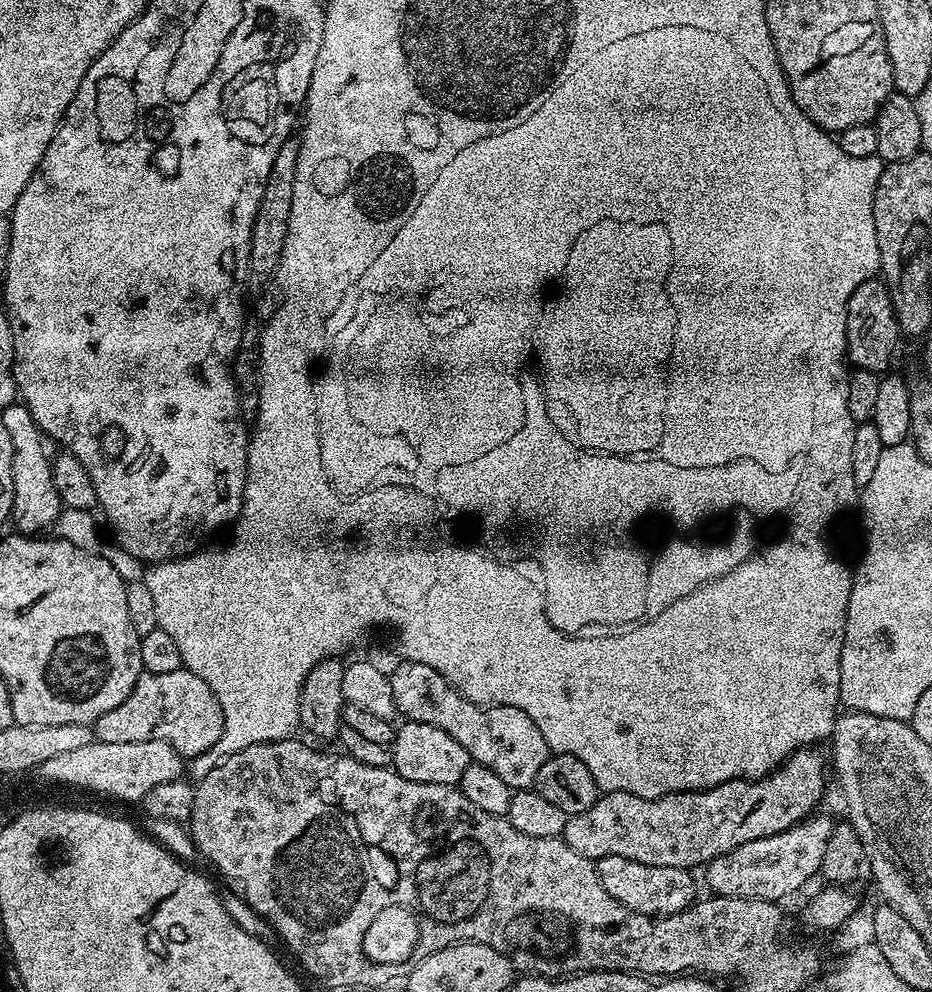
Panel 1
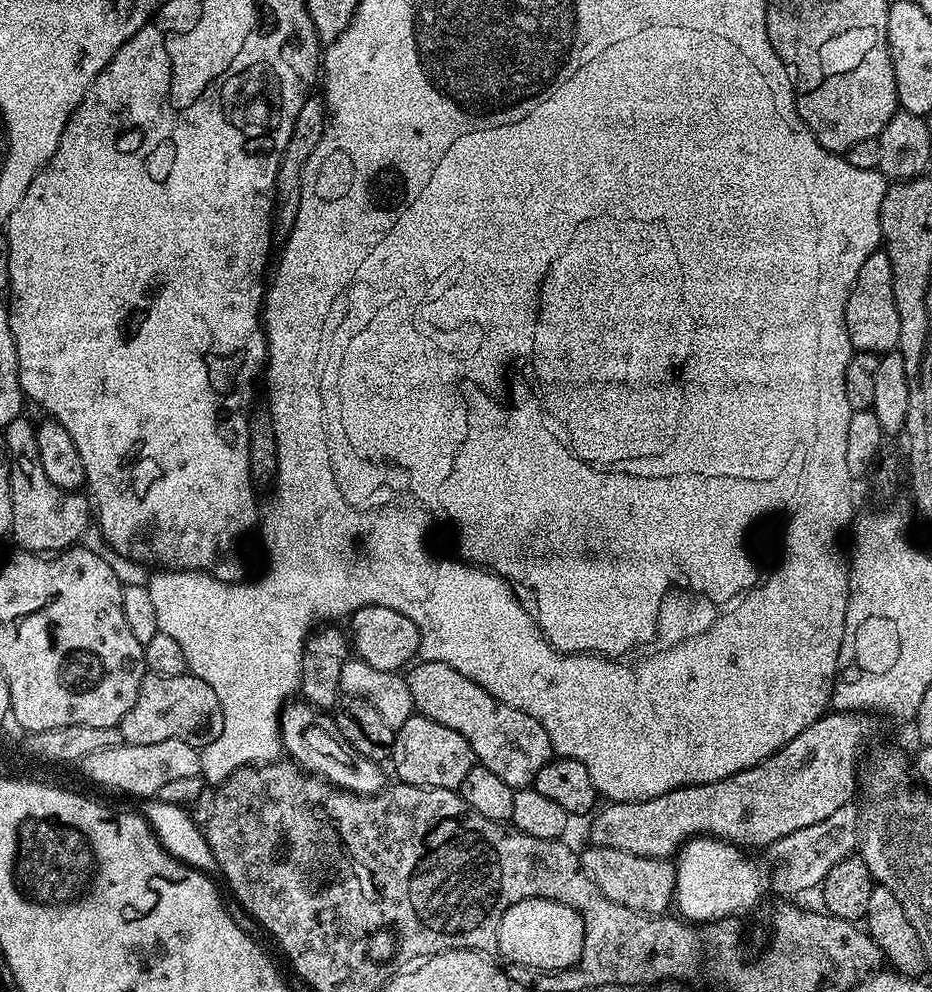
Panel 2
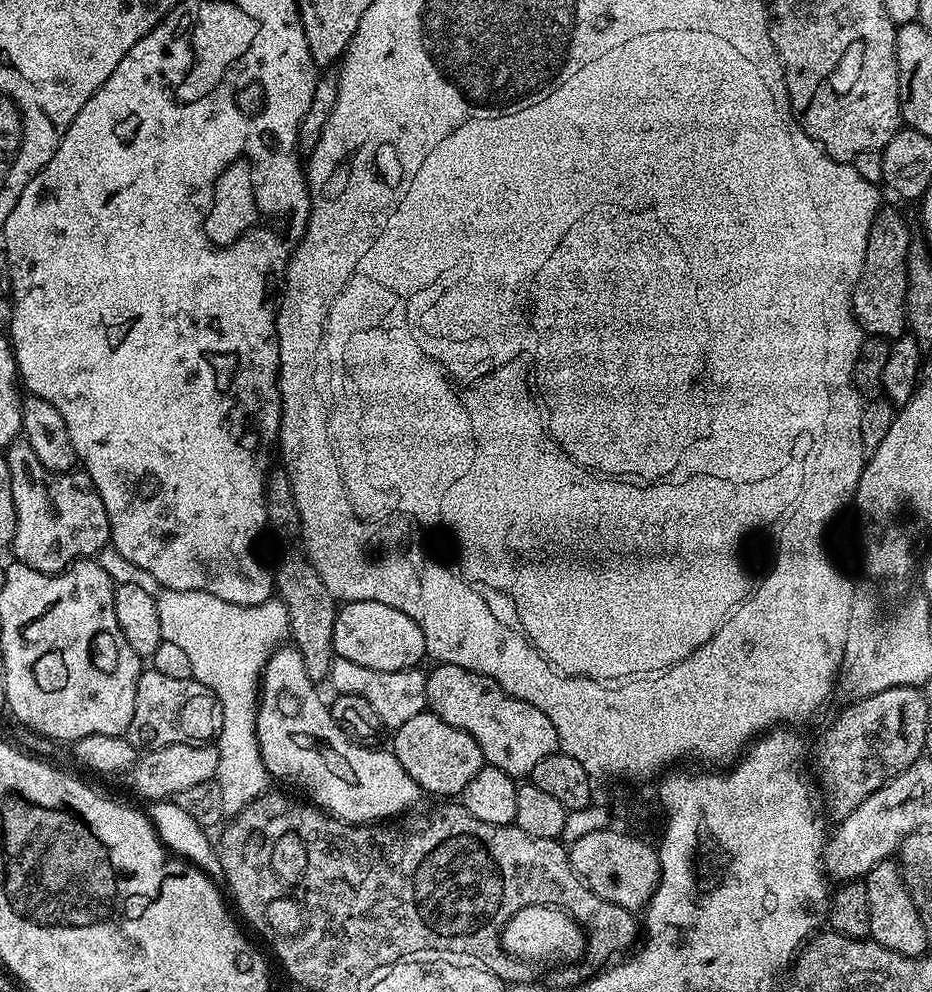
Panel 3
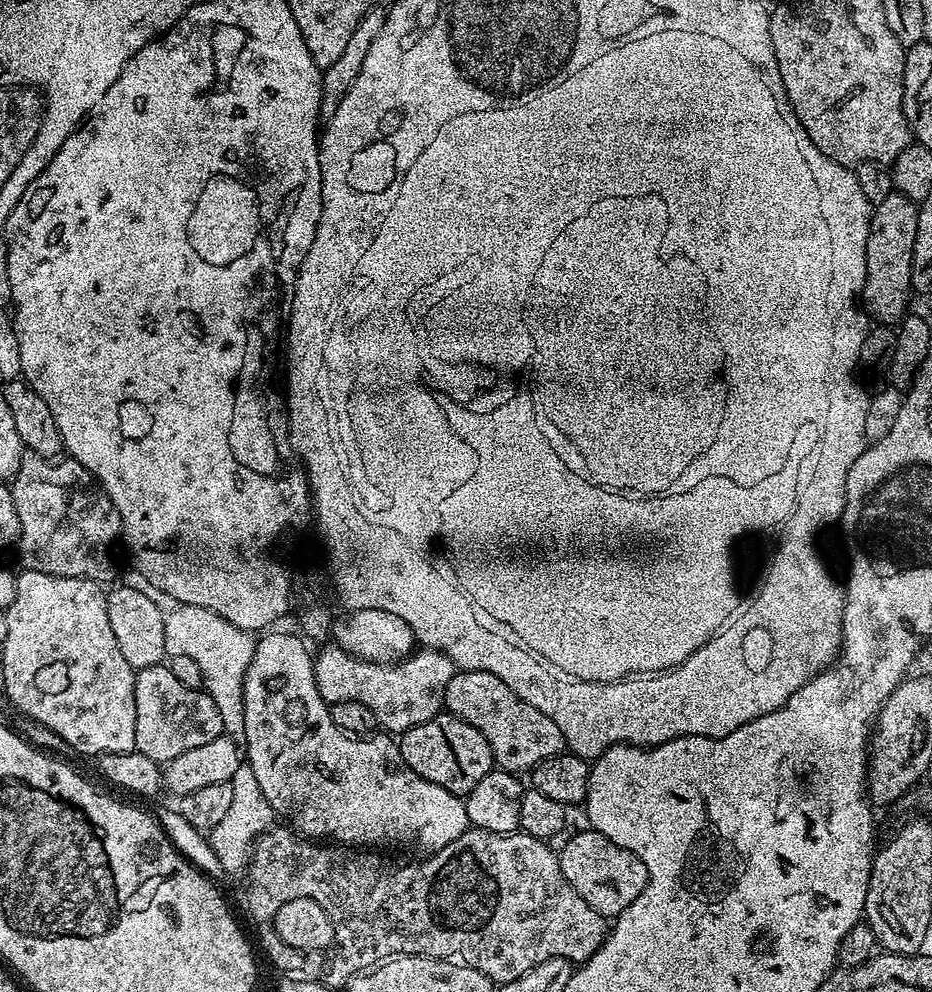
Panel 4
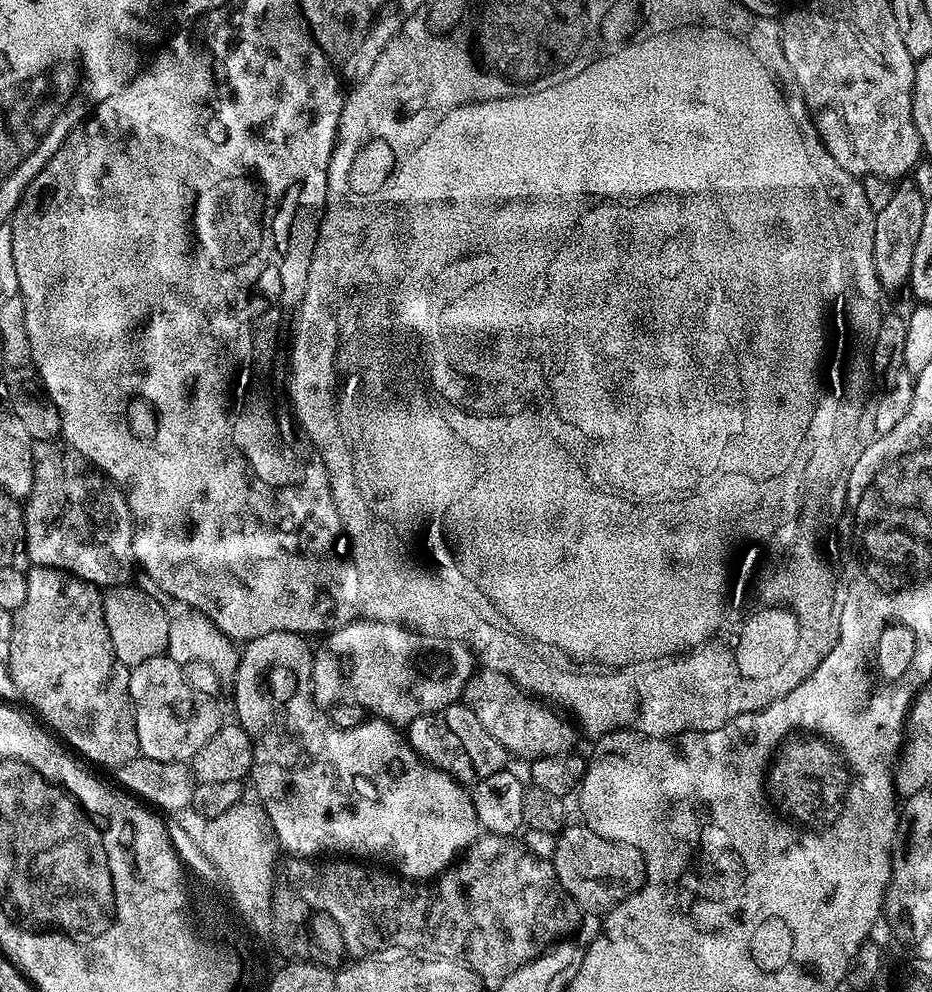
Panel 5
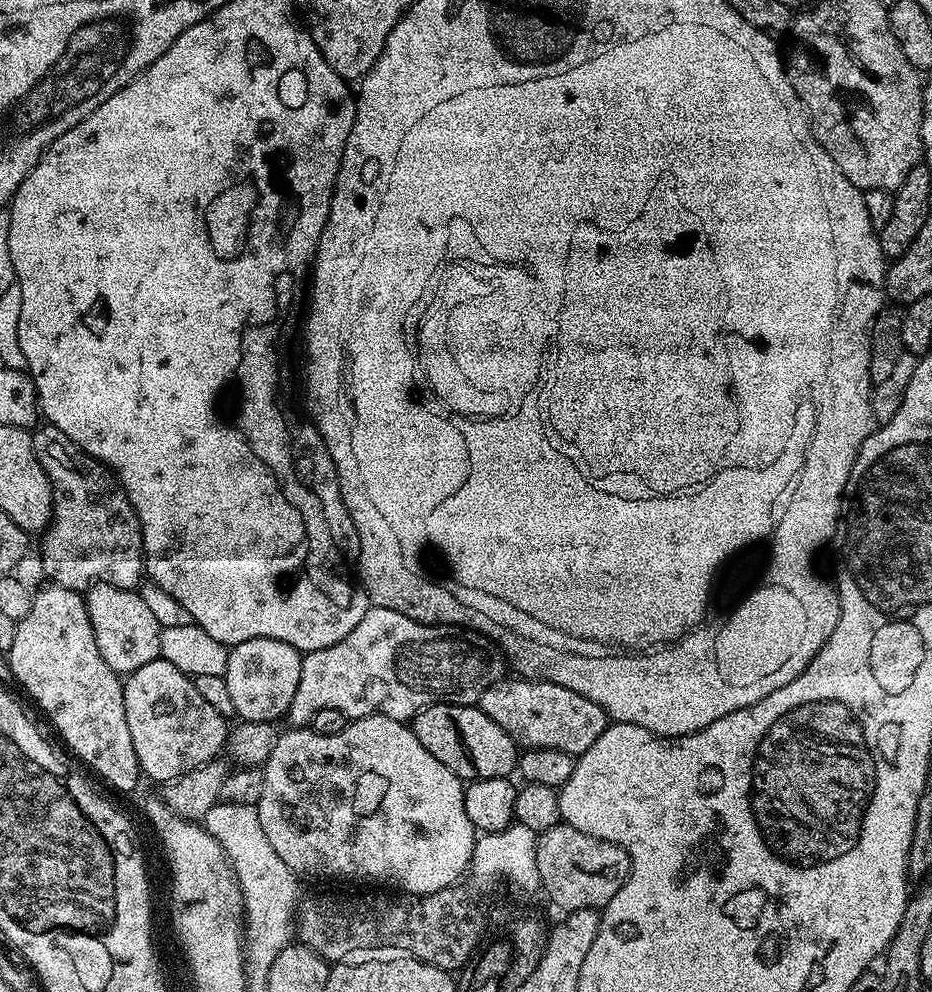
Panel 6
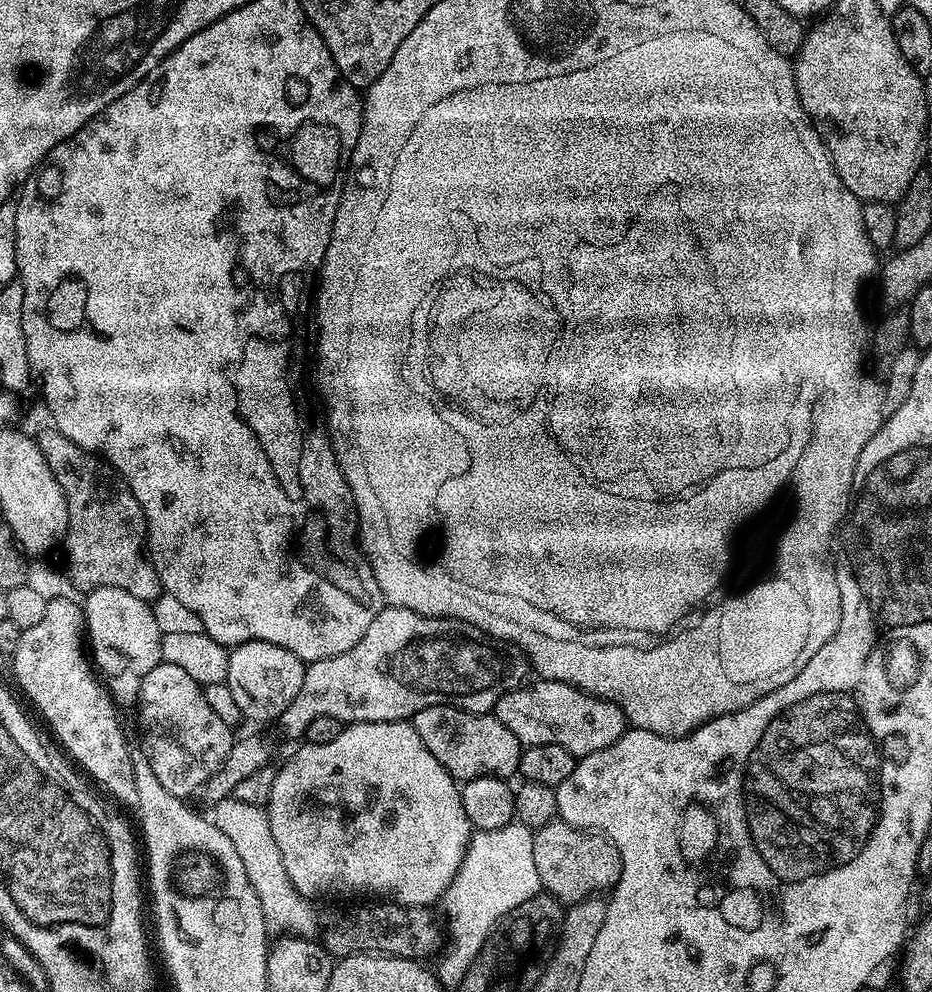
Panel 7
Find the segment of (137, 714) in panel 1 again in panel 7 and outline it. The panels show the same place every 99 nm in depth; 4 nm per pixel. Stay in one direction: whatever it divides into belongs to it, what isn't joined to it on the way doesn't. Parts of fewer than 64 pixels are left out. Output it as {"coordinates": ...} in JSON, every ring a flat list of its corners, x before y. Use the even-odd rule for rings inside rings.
{"coordinates":[[160,663,150,674,139,677,140,736,150,770,170,794,192,798,201,791,230,754,233,725,222,722,206,703,203,687,173,664]]}

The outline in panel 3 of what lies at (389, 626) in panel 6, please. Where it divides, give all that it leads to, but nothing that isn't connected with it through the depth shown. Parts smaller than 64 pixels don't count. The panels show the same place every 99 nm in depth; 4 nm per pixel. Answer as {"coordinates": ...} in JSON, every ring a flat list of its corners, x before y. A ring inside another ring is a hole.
{"coordinates":[[333,659,327,683,332,684,333,693,345,696,354,694,358,698,366,698,370,706,378,714,385,729,395,730,404,723,410,722,414,714,425,711,428,699,426,698,426,684,428,677,419,667,398,670,397,672,383,672,382,670,367,669,355,662]]}

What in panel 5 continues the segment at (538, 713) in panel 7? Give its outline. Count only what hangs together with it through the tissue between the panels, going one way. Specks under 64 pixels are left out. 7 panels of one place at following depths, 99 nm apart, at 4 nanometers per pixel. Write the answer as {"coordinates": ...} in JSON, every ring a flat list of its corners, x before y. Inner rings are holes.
{"coordinates":[[485,667,473,672,470,682,464,687,462,703,474,710,474,718,482,722,493,738,502,742,509,754,521,756,525,762,547,756,566,756,575,749,572,747,576,744,576,732,555,712,557,709,531,692,525,692,513,680,506,678,506,674]]}

